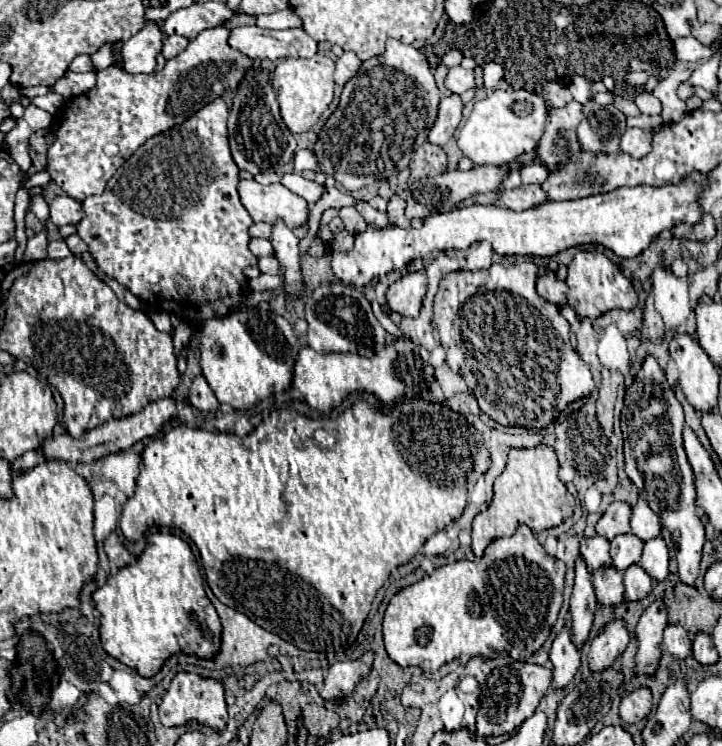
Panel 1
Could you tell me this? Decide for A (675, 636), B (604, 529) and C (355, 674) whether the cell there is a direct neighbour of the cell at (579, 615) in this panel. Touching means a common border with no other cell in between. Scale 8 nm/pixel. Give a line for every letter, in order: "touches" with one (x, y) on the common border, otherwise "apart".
A: apart
B: apart
C: apart

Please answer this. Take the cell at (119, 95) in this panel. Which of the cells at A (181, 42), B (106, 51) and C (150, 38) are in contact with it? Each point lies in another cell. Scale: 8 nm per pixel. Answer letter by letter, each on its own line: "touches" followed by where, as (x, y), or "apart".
A: touches (180, 51)
B: touches (106, 67)
C: touches (132, 74)

